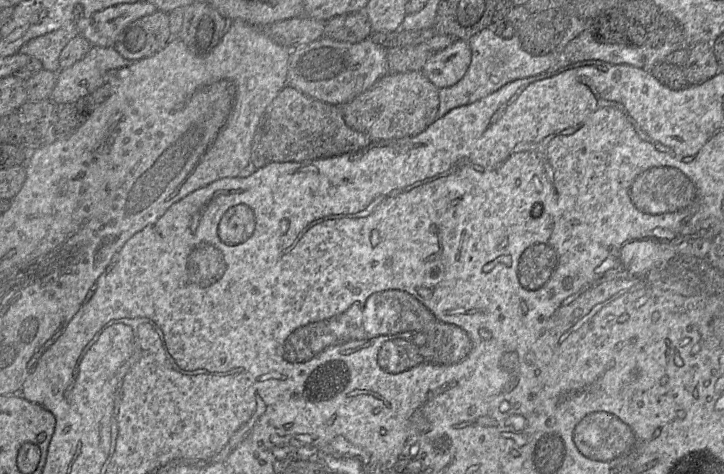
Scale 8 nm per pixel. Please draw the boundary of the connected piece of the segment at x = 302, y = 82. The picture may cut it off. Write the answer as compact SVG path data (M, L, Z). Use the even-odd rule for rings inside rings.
M322 37L290 51L287 85L333 105L343 105L389 73L387 48L370 38L357 43Z

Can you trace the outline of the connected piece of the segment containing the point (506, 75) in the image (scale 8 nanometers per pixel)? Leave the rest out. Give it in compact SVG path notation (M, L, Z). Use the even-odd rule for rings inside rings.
M493 28L482 30L467 42L472 52L470 66L460 81L438 90L438 118L443 117L454 108L478 101L512 81L537 76L552 69L572 64L563 62L562 55L556 53L532 56L522 48L517 35L512 38L502 38L494 32Z

